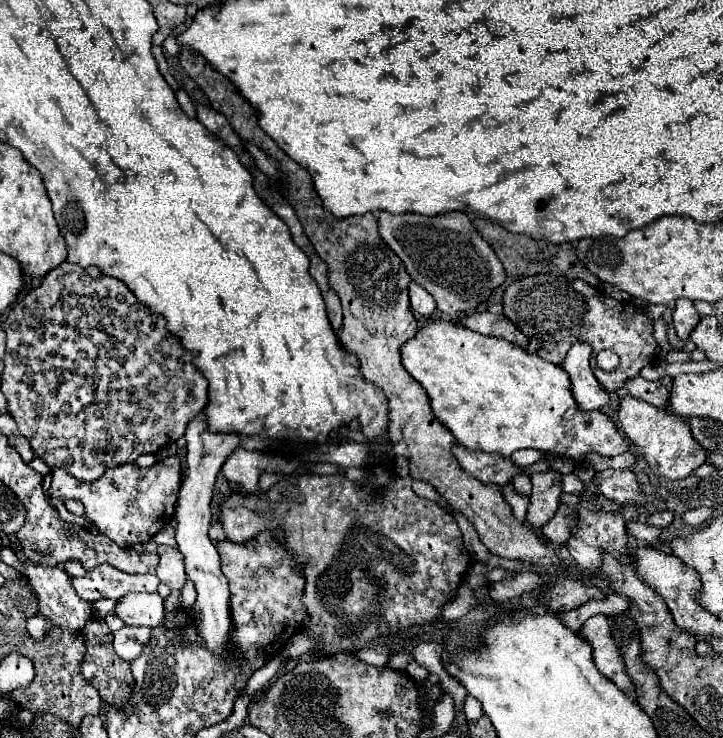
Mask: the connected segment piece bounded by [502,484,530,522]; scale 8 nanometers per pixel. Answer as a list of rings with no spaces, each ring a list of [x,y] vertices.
[[[510,484],[502,486],[502,496],[504,500],[508,500],[508,504],[512,506],[512,513],[520,522],[526,522],[526,508],[528,508],[528,498],[524,494],[518,494],[510,488]]]

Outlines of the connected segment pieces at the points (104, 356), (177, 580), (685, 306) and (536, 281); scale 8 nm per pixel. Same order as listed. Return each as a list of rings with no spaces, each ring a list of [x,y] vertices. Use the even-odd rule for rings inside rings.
[[[62,262],[44,276],[38,288],[28,290],[24,298],[16,302],[16,306],[8,312],[4,330],[6,330],[6,358],[2,372],[2,392],[8,400],[10,416],[18,424],[18,430],[28,438],[34,454],[40,456],[48,464],[48,468],[64,468],[80,480],[96,480],[106,472],[106,468],[134,462],[142,454],[154,454],[162,446],[176,442],[178,438],[184,436],[188,422],[208,402],[206,396],[208,382],[204,380],[202,372],[192,364],[192,352],[184,350],[182,344],[166,330],[166,320],[158,314],[148,314],[146,306],[140,304],[138,298],[120,280],[102,274],[98,268],[82,268],[78,264]]]
[[[158,546],[158,556],[160,562],[156,566],[156,576],[160,578],[160,582],[166,584],[170,590],[182,590],[186,582],[182,552],[178,548]]]
[[[676,300],[676,308],[672,314],[676,336],[683,342],[682,350],[690,353],[696,349],[695,344],[690,340],[690,332],[700,322],[700,314],[696,312],[694,304],[690,300]]]
[[[548,274],[524,276],[506,288],[502,304],[506,318],[528,336],[528,354],[536,354],[552,364],[562,364],[572,342],[588,342],[594,348],[592,372],[608,392],[616,392],[628,378],[638,376],[640,370],[656,358],[653,321],[630,302],[618,302],[582,280]],[[604,348],[620,356],[620,364],[610,372],[604,372],[596,364],[596,354]]]

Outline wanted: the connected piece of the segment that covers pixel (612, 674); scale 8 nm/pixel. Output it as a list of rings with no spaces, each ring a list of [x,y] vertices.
[[[596,614],[586,620],[582,626],[582,636],[590,642],[594,650],[594,664],[596,668],[610,678],[620,690],[634,690],[628,674],[624,672],[624,662],[620,656],[620,648],[612,636],[608,618],[604,614]]]

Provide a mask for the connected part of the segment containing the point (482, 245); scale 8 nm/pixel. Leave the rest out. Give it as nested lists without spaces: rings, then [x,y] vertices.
[[[374,212],[380,236],[398,254],[410,278],[420,284],[436,300],[436,308],[450,318],[458,318],[476,310],[506,280],[504,266],[492,246],[480,236],[472,220],[464,212],[448,212],[436,218],[420,214]]]

